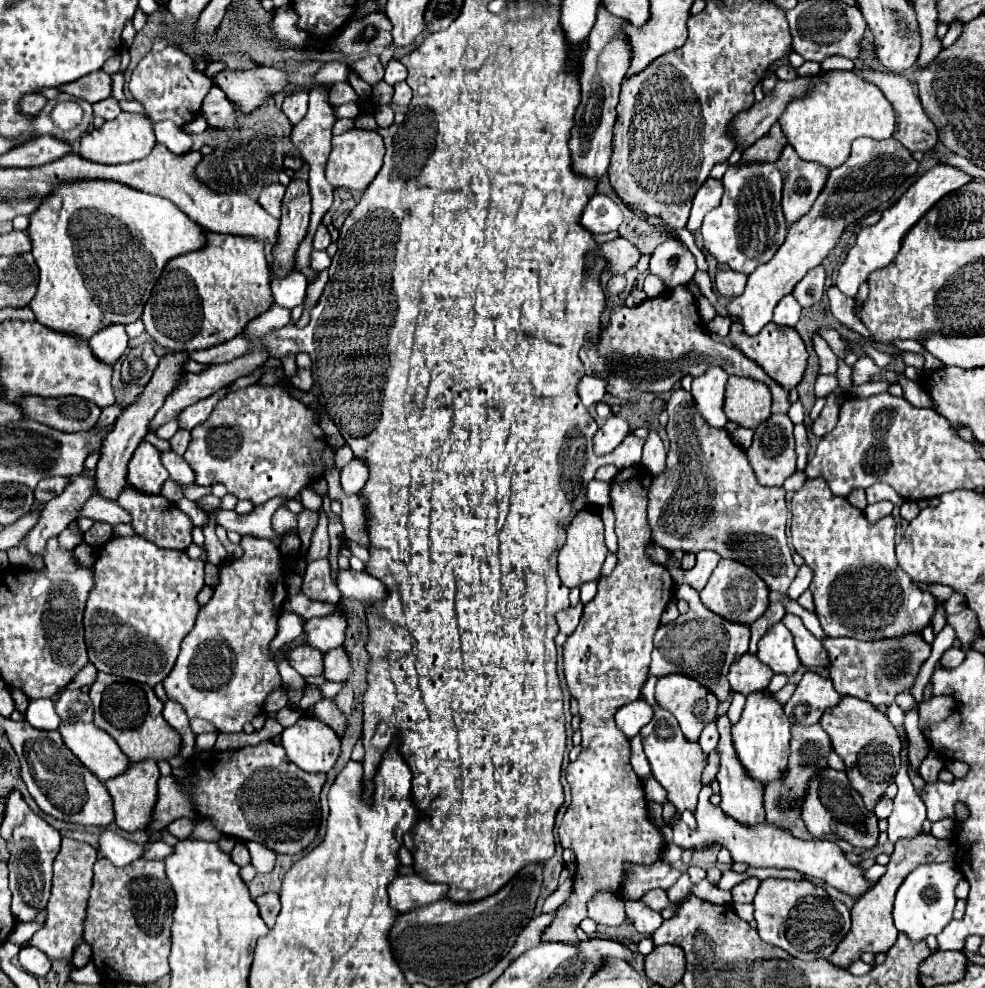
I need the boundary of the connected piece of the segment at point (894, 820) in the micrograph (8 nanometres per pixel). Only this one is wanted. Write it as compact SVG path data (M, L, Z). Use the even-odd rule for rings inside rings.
M892 702L892 706L888 706L886 716L890 718L890 722L894 724L894 728L900 734L900 742L902 742L902 764L896 776L896 786L898 786L898 794L894 798L894 810L888 818L888 840L894 844L900 838L912 838L922 830L922 822L926 820L926 810L924 810L924 802L922 798L916 794L912 780L908 776L908 736L906 736L906 728L904 728L904 712L900 710L898 704Z

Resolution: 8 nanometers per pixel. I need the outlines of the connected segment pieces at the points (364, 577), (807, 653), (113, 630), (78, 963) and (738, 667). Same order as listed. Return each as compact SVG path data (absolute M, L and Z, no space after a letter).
M338 570L338 588L340 592L350 598L358 600L362 604L376 604L388 596L388 590L384 584L368 574L366 570L354 572L354 570Z
M786 614L782 618L782 624L792 632L794 642L796 642L796 650L798 650L798 658L806 668L828 666L828 656L824 654L822 642L816 636L812 636L812 632L806 630L800 616Z
M140 536L110 538L100 546L94 562L94 588L84 608L84 636L90 662L100 670L116 676L124 676L134 682L156 686L162 682L180 652L180 642L192 630L196 614L200 610L196 594L204 586L204 562L190 560L186 552L158 548Z
M86 942L79 944L74 950L72 965L81 968L87 964L87 953L92 953L91 946Z
M748 652L736 658L728 670L730 688L734 692L742 692L744 696L756 690L766 690L772 676L774 672L768 670L768 666L764 666L756 656Z

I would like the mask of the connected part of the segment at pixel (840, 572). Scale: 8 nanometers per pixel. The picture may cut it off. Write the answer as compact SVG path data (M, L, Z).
M824 478L806 480L804 488L798 490L792 498L792 546L812 568L814 578L810 590L814 594L816 616L822 624L822 630L828 636L850 636L860 640L892 638L896 634L906 634L912 630L922 630L930 624L934 616L934 596L920 590L904 570L900 570L894 556L894 518L882 518L876 524L870 524L864 518L864 512L854 508L846 498L836 498Z

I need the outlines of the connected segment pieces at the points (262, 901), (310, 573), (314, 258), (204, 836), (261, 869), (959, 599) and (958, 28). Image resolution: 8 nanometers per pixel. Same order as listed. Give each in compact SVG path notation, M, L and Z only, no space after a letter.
M268 892L268 894L262 894L256 898L256 904L260 908L260 914L264 918L264 922L272 928L274 926L274 920L276 920L276 914L280 912L280 900L278 900L278 894L276 892Z
M320 558L316 560L316 566L308 566L306 574L304 574L304 586L302 592L308 594L308 598L316 598L316 600L326 600L336 604L340 598L338 588L332 582L332 564L330 558Z
M314 250L310 254L310 270L322 270L322 268L328 268L330 266L330 256L326 252L318 252Z
M205 819L202 822L195 824L193 831L189 835L190 838L208 842L216 842L223 836L224 834L215 828L213 821L210 819Z
M246 842L246 846L252 856L252 866L256 868L258 874L266 874L274 868L276 854L270 848L266 848L264 844L256 844L256 842Z
M952 594L952 598L944 604L944 608L946 608L948 614L958 614L964 606L966 606L966 602L964 602L962 594Z
M959 21L952 22L945 36L942 38L942 48L947 48L951 46L962 34L964 24Z

